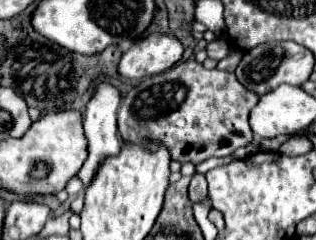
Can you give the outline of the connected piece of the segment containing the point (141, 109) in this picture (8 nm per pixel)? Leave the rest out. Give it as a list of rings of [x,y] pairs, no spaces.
[[[189,59],[161,75],[141,79],[123,97],[117,125],[125,141],[153,141],[151,149],[157,147],[157,143],[165,143],[173,159],[181,163],[201,163],[207,157],[231,155],[235,149],[253,141],[247,119],[257,101],[259,95],[243,87],[235,73],[209,71],[195,59]]]

